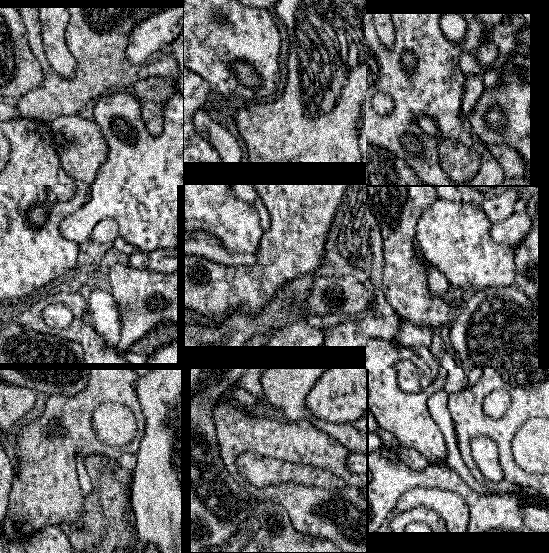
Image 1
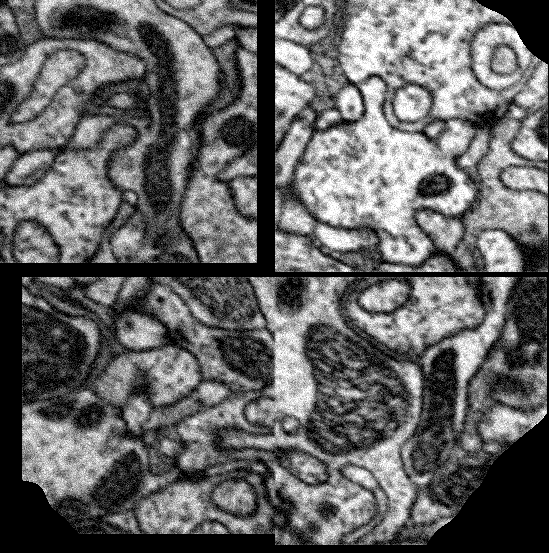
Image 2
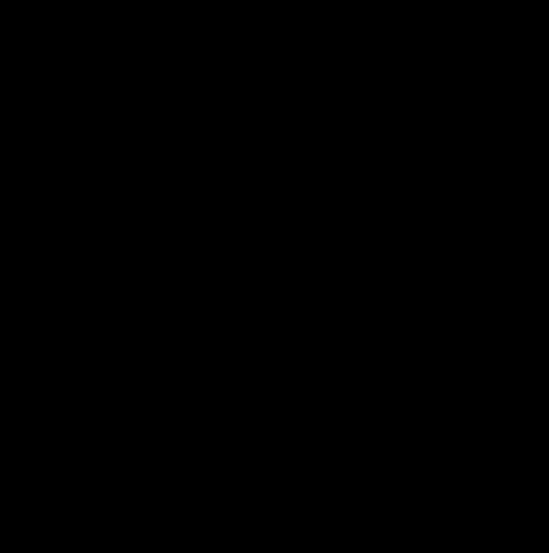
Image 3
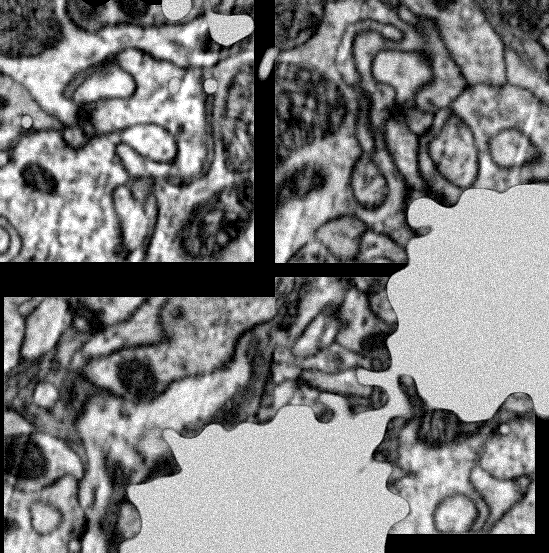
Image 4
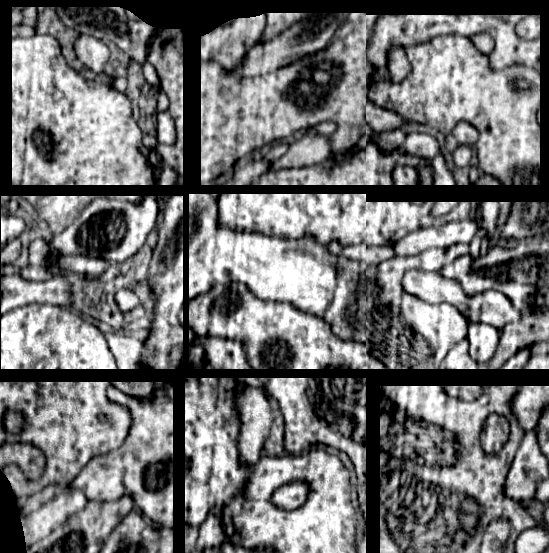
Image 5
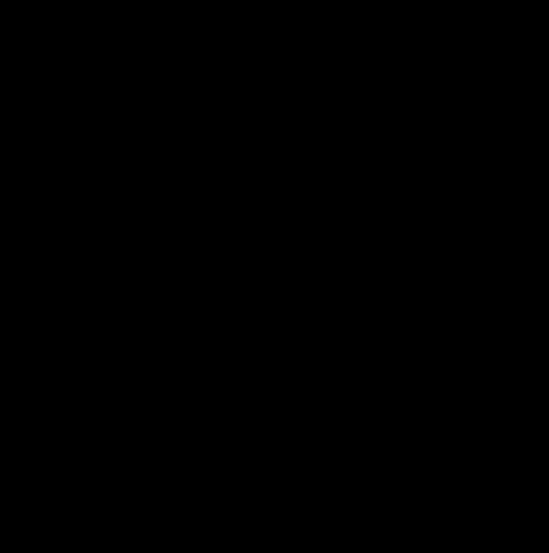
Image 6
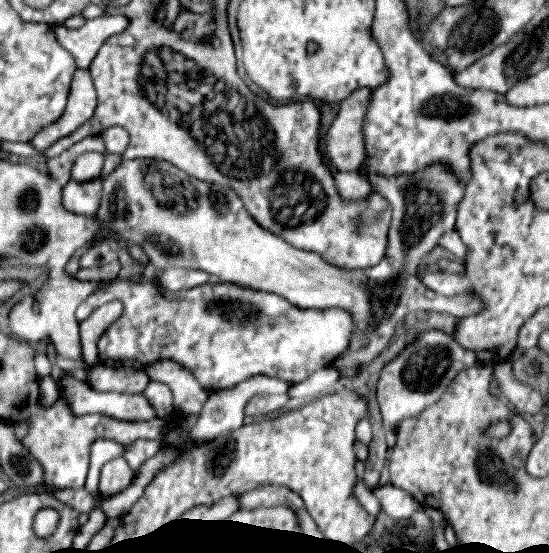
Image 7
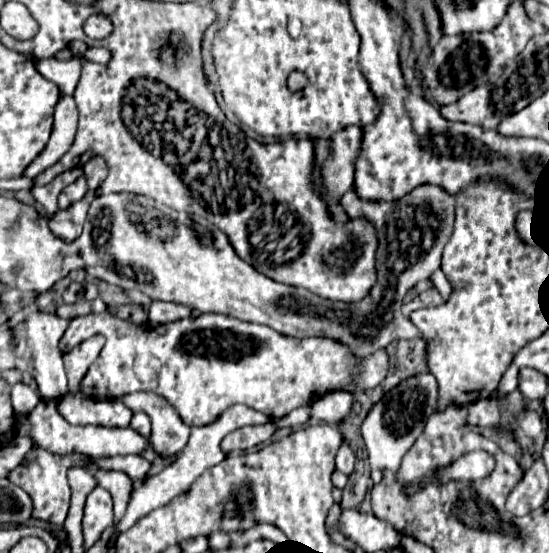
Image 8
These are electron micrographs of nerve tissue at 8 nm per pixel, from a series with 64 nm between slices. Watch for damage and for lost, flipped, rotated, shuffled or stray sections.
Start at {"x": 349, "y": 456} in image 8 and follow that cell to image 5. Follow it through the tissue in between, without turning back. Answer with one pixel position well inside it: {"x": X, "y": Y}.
{"x": 164, "y": 134}

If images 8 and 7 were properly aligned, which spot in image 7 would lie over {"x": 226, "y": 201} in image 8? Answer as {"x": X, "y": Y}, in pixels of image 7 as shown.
{"x": 242, "y": 168}

